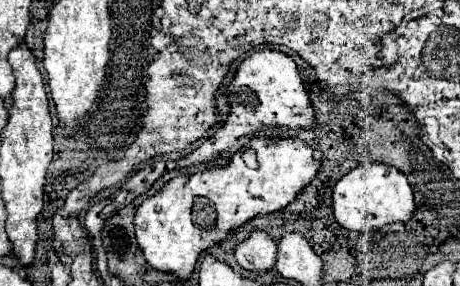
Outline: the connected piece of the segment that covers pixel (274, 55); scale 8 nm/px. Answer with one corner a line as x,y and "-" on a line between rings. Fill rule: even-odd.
259,50
251,56
243,58
239,68
233,74
231,84
225,90
229,100
229,116
221,128
215,130
215,136
203,138
201,146
193,150
189,156
171,162
171,168
189,166
195,162
213,160
217,154
229,150
239,136
245,134
261,134
263,126
287,126
287,128
309,128
315,124
313,108
307,98
305,86
301,82
297,64
291,56
279,50

